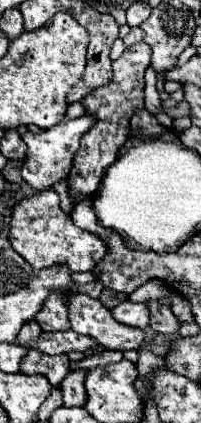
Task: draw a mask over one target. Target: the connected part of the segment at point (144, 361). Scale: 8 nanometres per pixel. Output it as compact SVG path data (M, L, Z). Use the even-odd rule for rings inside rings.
M141 348L141 350L137 350L139 352L139 360L137 360L137 370L139 370L139 376L143 378L145 374L149 374L151 370L155 370L155 368L165 368L165 362L163 362L163 358L159 358L159 356L153 356L149 350L145 350L145 348Z

